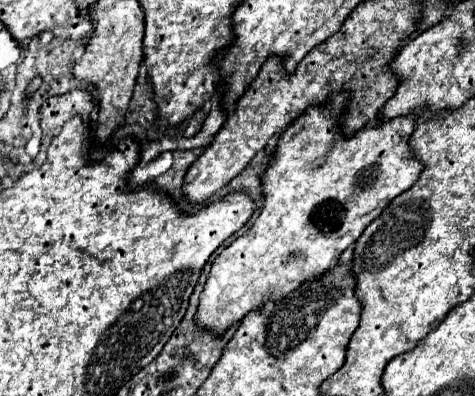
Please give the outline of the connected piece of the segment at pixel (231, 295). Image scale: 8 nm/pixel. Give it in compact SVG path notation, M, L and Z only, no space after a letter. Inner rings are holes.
M336 94L328 108L312 106L296 122L292 122L278 138L274 154L260 176L264 208L250 230L232 240L212 262L204 290L196 310L196 326L214 336L222 336L244 314L260 310L264 300L282 300L300 284L322 276L332 268L340 254L358 240L364 228L382 214L382 210L402 192L406 192L420 176L422 164L412 158L408 138L414 132L414 116L400 116L388 122L374 122L344 140L338 128L338 114L348 98Z

